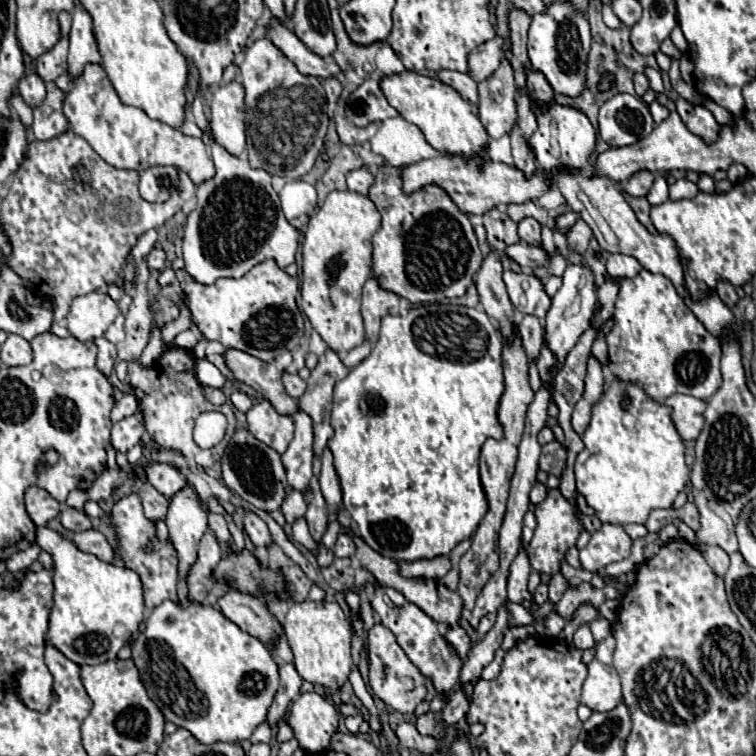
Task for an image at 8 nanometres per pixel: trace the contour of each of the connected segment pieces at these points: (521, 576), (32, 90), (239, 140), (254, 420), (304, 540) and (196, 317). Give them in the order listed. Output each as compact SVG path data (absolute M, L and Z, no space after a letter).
M520 549L518 557L514 559L508 575L508 601L512 603L522 603L522 601L532 601L532 595L528 591L528 575L530 575L530 563L528 555Z
M30 73L30 75L24 75L20 81L18 81L18 91L22 95L22 99L30 105L30 107L38 107L44 97L46 97L46 87L44 87L44 81L38 73Z
M228 83L212 93L210 127L214 141L232 155L246 151L246 123L244 123L244 91L240 83Z
M264 399L262 403L254 405L248 413L248 431L276 453L284 453L294 437L294 421L290 417L278 415L274 407Z
M298 519L298 521L292 525L292 539L298 541L298 543L302 543L312 555L318 555L318 553L320 553L320 551L318 551L318 543L310 537L308 525L306 525L304 519Z
M274 261L260 263L242 279L218 279L210 287L196 283L184 269L176 277L186 293L194 325L208 341L218 341L228 349L238 349L270 363L282 347L304 335L302 313L296 305L298 279L286 275Z

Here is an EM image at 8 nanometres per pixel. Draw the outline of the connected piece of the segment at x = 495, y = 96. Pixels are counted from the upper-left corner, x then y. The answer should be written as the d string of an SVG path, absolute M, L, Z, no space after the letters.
M502 57L500 67L478 85L478 115L490 137L510 133L516 115L516 81L512 63Z

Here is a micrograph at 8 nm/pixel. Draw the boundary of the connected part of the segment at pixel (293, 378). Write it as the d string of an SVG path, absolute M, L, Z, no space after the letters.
M284 373L282 375L282 383L286 387L286 393L294 399L300 399L306 391L306 381L300 377L300 375L290 375L290 373Z

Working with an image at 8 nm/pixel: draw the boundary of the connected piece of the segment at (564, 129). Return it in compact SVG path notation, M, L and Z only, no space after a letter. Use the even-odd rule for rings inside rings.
M532 101L532 109L534 115L538 119L538 129L526 139L528 147L534 151L536 163L542 171L546 171L550 175L550 179L554 181L554 185L562 191L562 195L566 197L566 203L570 209L578 211L582 215L582 219L592 227L596 241L600 243L600 247L608 253L624 253L624 255L632 255L640 261L640 265L652 273L662 273L666 275L674 285L676 291L684 297L684 301L688 303L688 307L694 311L694 315L704 323L704 327L712 333L712 335L720 335L724 327L734 327L734 315L732 309L728 309L716 295L710 295L702 301L692 301L688 297L688 291L684 289L684 275L682 275L682 265L678 261L678 251L674 247L674 241L670 237L652 237L646 227L636 219L634 211L630 209L630 205L626 203L622 191L616 187L616 183L610 177L598 177L596 169L590 161L592 151L596 149L596 129L590 123L590 119L586 117L586 113L578 111L576 107L568 107L568 105L560 105L556 101L538 105L536 101ZM594 211L598 211L604 221L608 223L608 227L612 229L612 233L618 237L618 245L608 245L602 231L598 229L596 221L594 221Z

